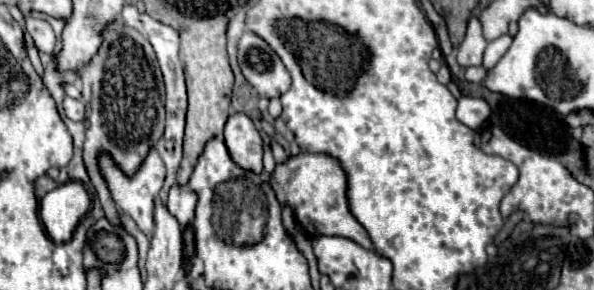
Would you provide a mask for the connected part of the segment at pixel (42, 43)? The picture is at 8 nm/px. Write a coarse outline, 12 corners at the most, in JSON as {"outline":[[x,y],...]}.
{"outline":[[25,17],[35,47],[53,53],[55,33],[43,19]]}

